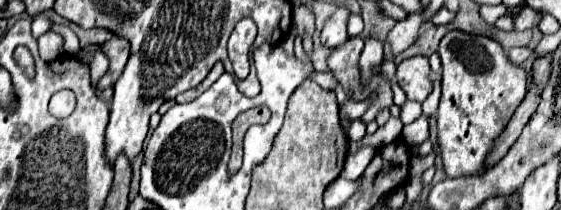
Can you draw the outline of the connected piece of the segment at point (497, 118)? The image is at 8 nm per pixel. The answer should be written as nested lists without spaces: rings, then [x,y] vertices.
[[[449,32],[439,44],[443,66],[437,134],[443,166],[449,178],[483,172],[483,162],[493,140],[503,132],[527,94],[527,72],[507,60],[505,50],[491,38]]]

